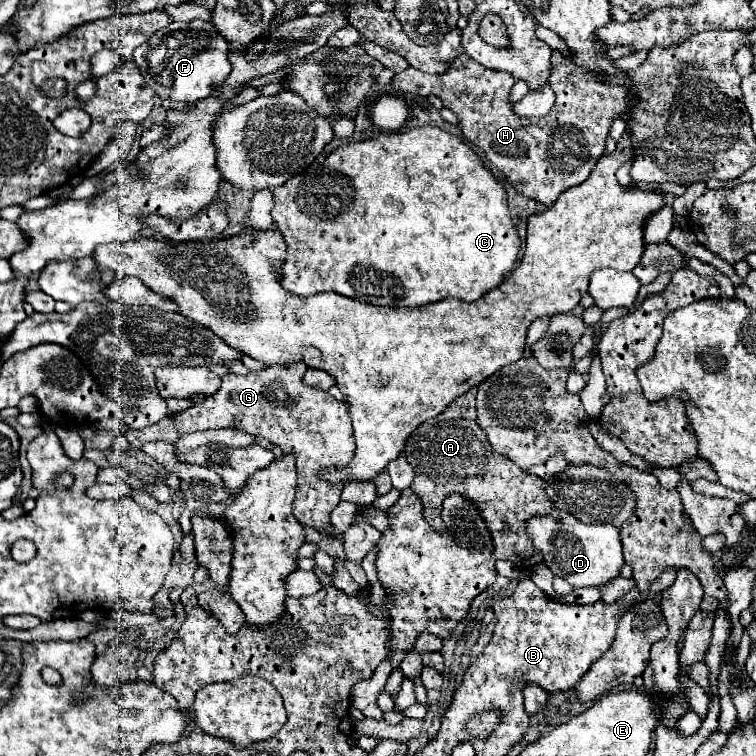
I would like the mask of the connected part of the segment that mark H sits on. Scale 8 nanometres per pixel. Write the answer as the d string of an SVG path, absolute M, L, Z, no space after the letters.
M552 52L550 66L550 88L556 94L556 104L544 118L518 118L508 102L514 84L512 76L484 68L464 54L452 62L452 68L444 76L406 68L394 76L392 86L410 94L438 96L460 118L460 130L468 142L486 154L518 194L552 206L564 190L582 184L600 156L604 156L612 122L628 112L628 88L602 82L596 74L566 60L558 52Z

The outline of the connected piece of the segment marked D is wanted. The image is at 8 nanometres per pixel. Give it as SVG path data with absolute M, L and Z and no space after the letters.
M552 510L550 516L528 520L528 534L552 574L564 578L572 588L604 586L618 578L624 566L618 528L612 528L612 524L584 524L564 510Z

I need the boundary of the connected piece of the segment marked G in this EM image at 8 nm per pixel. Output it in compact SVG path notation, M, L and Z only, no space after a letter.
M296 362L290 366L268 366L264 370L250 372L248 376L228 374L222 378L220 392L206 396L204 402L192 404L188 410L170 414L142 430L128 430L126 440L132 448L142 448L146 442L176 442L184 434L214 428L238 428L248 434L262 436L280 446L284 454L292 454L296 458L298 484L296 500L292 504L294 516L304 526L328 528L328 512L332 512L332 508L340 502L342 484L340 488L336 488L336 484L324 484L318 470L348 464L354 456L354 436L348 420L348 406L332 400L326 392L304 388L304 372L306 366Z

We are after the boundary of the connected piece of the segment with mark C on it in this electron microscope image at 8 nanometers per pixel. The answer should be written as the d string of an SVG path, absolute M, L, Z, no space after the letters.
M428 124L428 126L406 130L406 132L384 132L372 140L344 144L338 150L334 150L330 156L326 156L322 162L308 166L304 172L300 172L300 176L292 176L292 180L284 182L272 192L274 192L272 220L286 242L284 262L274 266L280 272L280 284L288 292L294 292L298 296L312 296L312 294L334 290L358 302L368 302L374 306L406 306L406 308L434 304L444 298L460 298L466 302L474 302L486 292L490 292L492 288L500 286L504 280L504 274L508 274L514 268L518 258L516 254L518 254L520 238L516 234L514 222L508 212L504 186L484 168L482 160L470 150L466 142L462 142L458 136L446 134L438 126Z

